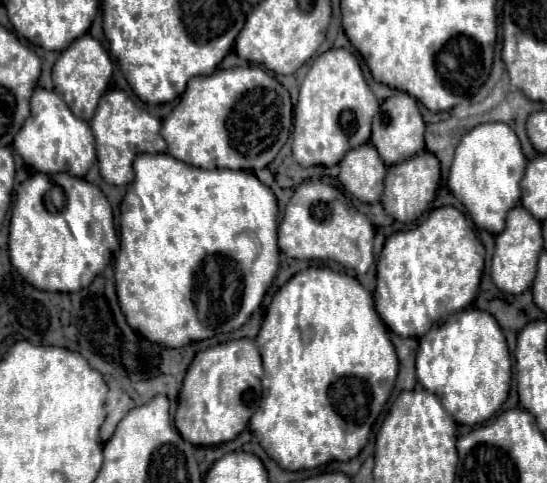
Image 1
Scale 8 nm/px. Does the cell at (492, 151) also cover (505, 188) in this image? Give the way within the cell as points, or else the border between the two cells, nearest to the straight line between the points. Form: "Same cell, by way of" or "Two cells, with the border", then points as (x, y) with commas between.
Same cell, by way of (494, 170)

